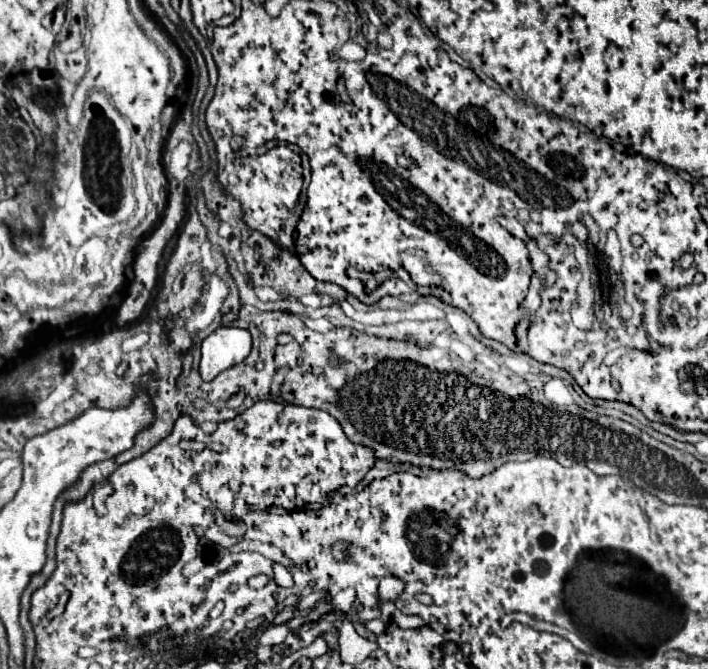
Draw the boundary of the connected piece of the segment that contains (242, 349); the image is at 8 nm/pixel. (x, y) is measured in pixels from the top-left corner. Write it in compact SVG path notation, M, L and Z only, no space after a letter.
M219 327L203 341L201 351L199 373L208 382L221 371L239 365L251 353L251 333L237 327Z

